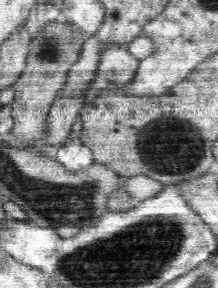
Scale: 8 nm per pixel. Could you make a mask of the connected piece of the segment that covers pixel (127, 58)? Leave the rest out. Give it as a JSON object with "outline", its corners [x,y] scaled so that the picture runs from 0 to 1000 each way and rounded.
{"outline":[[[509,146],[468,163],[440,253],[491,285],[592,288],[628,236],[633,205],[583,163]]]}

